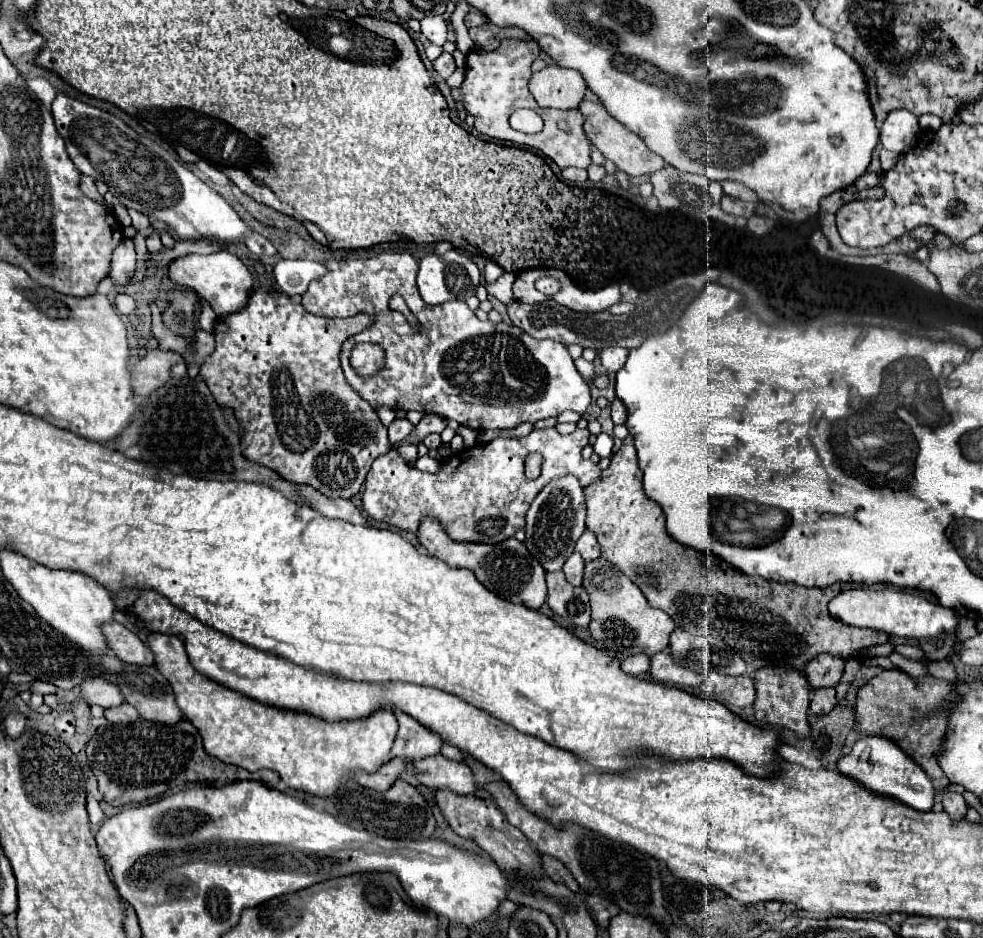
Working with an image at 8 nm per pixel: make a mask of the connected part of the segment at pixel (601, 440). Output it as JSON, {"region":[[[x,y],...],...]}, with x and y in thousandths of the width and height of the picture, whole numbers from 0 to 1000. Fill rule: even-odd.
{"region":[[[610,462],[606,472],[604,472],[604,483],[608,483],[610,487],[621,487],[623,485],[623,474],[625,474],[623,466],[616,464],[616,462]]]}

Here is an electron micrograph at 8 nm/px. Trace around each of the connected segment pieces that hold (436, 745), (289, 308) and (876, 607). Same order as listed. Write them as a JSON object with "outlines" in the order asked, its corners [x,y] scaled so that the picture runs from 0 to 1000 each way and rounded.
{"outlines":[[[[401,756],[401,762],[405,767],[405,781],[401,788],[401,796],[397,801],[397,807],[413,807],[415,811],[423,807],[435,807],[448,803],[450,790],[444,786],[444,781],[435,775],[431,775],[427,769],[421,764],[413,762],[407,756]]],[[[262,306],[254,312],[252,317],[252,323],[248,329],[240,332],[240,334],[234,334],[234,336],[226,336],[220,340],[220,346],[218,346],[218,361],[220,361],[220,372],[218,376],[205,387],[203,391],[203,402],[208,404],[208,408],[212,408],[216,421],[220,423],[220,430],[224,434],[232,434],[238,438],[240,442],[240,449],[246,457],[246,466],[244,466],[244,477],[246,477],[246,483],[252,491],[258,491],[258,494],[264,494],[269,498],[275,498],[279,500],[281,504],[285,504],[285,509],[289,509],[291,513],[295,515],[303,515],[303,517],[315,517],[319,519],[321,523],[326,523],[328,528],[336,530],[336,532],[342,532],[342,530],[348,530],[348,532],[356,532],[360,530],[366,519],[370,517],[370,511],[372,511],[372,504],[376,502],[378,498],[378,491],[391,483],[395,483],[399,479],[399,472],[395,470],[395,457],[389,453],[389,449],[385,447],[380,434],[376,430],[372,430],[352,406],[348,393],[346,393],[346,372],[348,372],[348,366],[366,355],[368,351],[372,351],[374,346],[378,344],[378,338],[366,334],[362,338],[356,338],[356,340],[334,340],[334,338],[323,338],[323,336],[317,336],[313,334],[305,323],[299,323],[295,319],[295,314],[287,312],[287,310],[281,310],[281,308],[271,308],[271,306]]],[[[911,626],[901,628],[861,628],[852,636],[848,636],[842,645],[846,658],[871,666],[871,668],[885,668],[891,673],[899,673],[909,679],[922,681],[936,681],[936,679],[952,679],[956,675],[970,673],[975,668],[975,656],[958,647],[956,643],[948,643],[938,634],[928,634],[916,630]]]]}

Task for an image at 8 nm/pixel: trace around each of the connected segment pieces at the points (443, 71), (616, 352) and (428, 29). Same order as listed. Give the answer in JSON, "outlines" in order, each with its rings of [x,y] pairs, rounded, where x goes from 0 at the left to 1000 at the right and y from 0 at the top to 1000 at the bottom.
{"outlines":[[[[450,57],[446,63],[439,65],[439,71],[446,76],[446,80],[450,84],[456,84],[462,76],[464,76],[464,69],[462,69],[462,61],[458,57]]],[[[616,370],[612,372],[608,378],[610,378],[610,385],[612,389],[619,393],[619,396],[631,396],[637,387],[637,381],[639,381],[639,372],[637,370]]],[[[431,18],[427,22],[429,27],[429,37],[439,46],[439,48],[452,48],[454,46],[454,22],[450,18]]]]}

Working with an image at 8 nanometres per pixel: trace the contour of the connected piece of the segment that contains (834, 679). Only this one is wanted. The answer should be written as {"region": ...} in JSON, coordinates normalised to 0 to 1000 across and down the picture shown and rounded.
{"region":[[[832,698],[820,709],[820,724],[826,730],[826,735],[836,735],[836,732],[850,732],[852,726],[857,724],[859,709],[863,703],[850,700],[850,698]]]}

